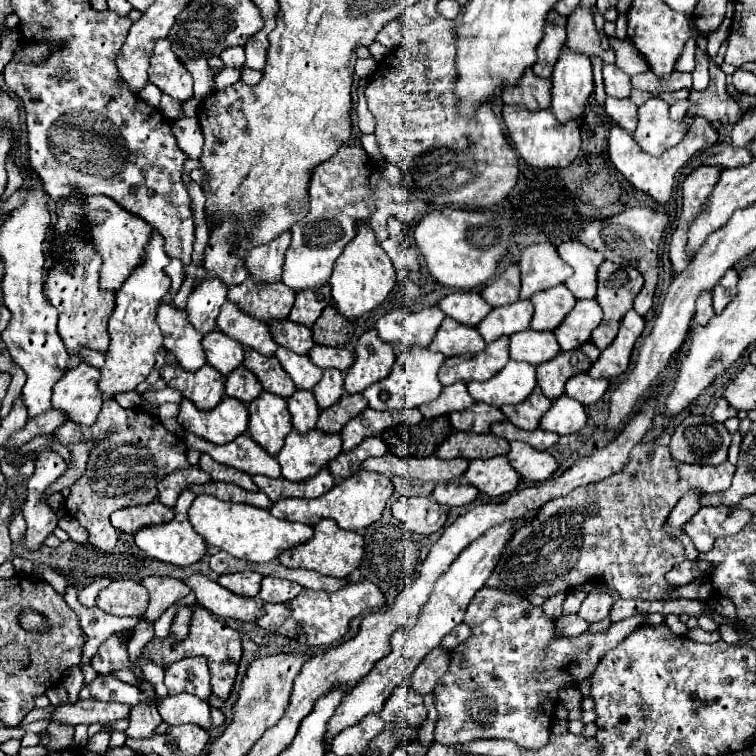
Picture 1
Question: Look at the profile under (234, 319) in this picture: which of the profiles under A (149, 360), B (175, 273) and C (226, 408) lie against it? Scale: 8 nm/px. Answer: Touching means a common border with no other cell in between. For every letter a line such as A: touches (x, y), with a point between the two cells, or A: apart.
A: apart
B: apart
C: apart

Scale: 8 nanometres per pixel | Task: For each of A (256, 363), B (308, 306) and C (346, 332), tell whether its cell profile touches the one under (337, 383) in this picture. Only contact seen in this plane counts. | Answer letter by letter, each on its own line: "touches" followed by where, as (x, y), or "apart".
A: apart
B: apart
C: apart

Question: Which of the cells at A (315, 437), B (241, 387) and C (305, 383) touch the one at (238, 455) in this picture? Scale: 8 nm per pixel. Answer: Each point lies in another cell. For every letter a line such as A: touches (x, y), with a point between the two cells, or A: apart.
A: touches (279, 465)
B: apart
C: apart

